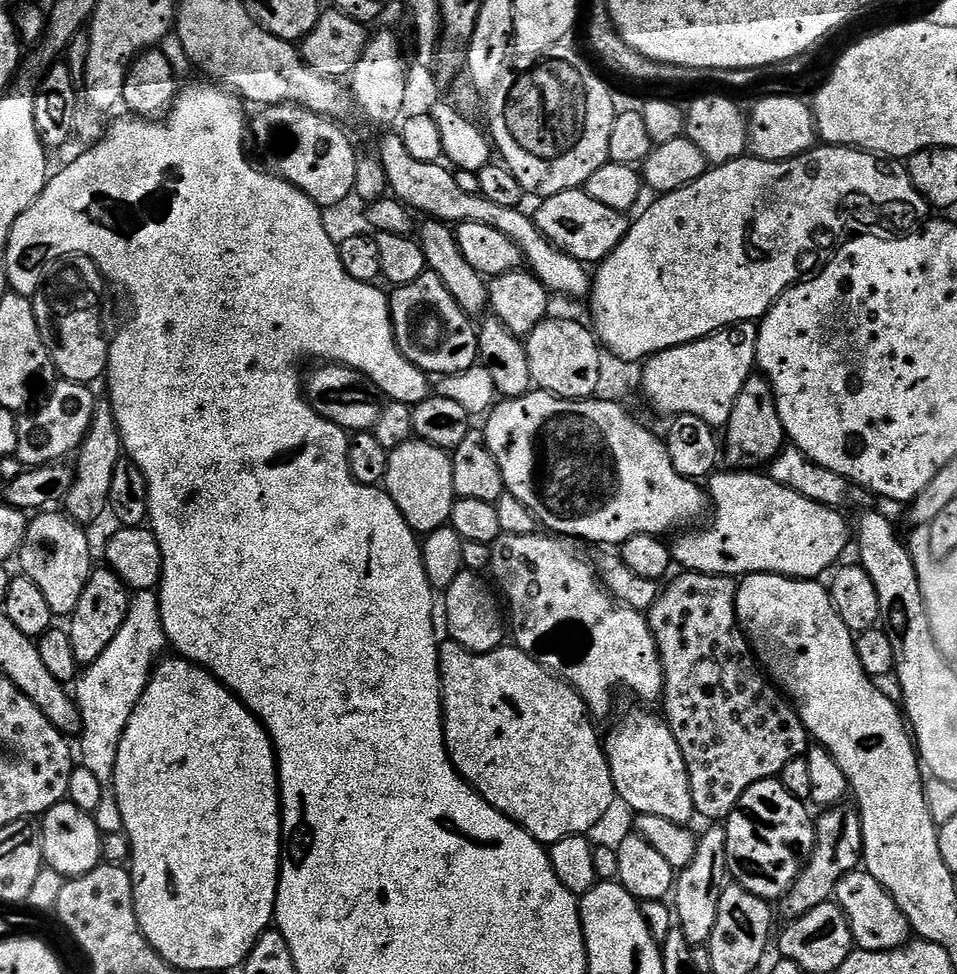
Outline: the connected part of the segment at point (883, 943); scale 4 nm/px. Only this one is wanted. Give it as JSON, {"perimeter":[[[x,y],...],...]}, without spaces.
{"perimeter":[[[867,870],[846,874],[842,882],[838,882],[834,900],[846,914],[855,947],[859,951],[889,952],[909,943],[908,919],[902,914],[892,895]]]}

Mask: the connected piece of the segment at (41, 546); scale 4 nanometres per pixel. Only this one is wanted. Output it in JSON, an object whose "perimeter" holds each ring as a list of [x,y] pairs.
{"perimeter":[[[44,510],[39,514],[33,515],[28,522],[28,529],[26,530],[26,534],[24,535],[24,541],[22,542],[22,546],[20,547],[20,551],[18,553],[18,561],[20,560],[20,564],[22,567],[23,575],[28,576],[30,578],[30,582],[34,582],[34,586],[38,586],[38,590],[42,590],[42,595],[46,597],[46,602],[50,606],[50,610],[52,611],[53,617],[60,618],[60,616],[64,616],[64,618],[71,617],[72,611],[78,606],[78,598],[82,598],[82,590],[86,590],[86,582],[89,578],[92,577],[92,573],[94,571],[94,563],[92,564],[92,544],[88,541],[88,536],[83,527],[77,524],[75,520],[72,519],[71,516],[65,514],[60,510]]]}

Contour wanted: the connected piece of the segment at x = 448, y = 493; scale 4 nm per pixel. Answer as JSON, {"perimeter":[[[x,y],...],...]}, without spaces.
{"perimeter":[[[413,438],[407,444],[391,449],[383,487],[396,503],[402,518],[417,534],[427,534],[445,527],[452,519],[452,505],[458,497],[454,490],[451,455],[425,440]]]}

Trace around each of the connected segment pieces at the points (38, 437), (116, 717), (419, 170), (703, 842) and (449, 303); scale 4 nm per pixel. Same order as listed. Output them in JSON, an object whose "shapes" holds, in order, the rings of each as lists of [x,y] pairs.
{"shapes":[[[[61,379],[56,386],[48,401],[37,410],[36,416],[29,420],[21,419],[16,456],[25,466],[55,465],[63,461],[60,460],[63,456],[71,457],[86,438],[86,430],[98,403],[97,397],[92,397],[93,389],[87,384],[75,384],[66,379]]],[[[155,591],[138,592],[131,597],[122,630],[114,634],[114,642],[102,650],[93,664],[79,673],[74,684],[74,699],[80,710],[82,731],[79,733],[78,760],[84,763],[84,772],[94,774],[100,783],[100,801],[96,804],[95,817],[98,830],[104,836],[124,831],[122,810],[118,810],[116,793],[111,786],[118,758],[122,734],[142,698],[158,661],[165,655],[166,637],[160,613],[160,598]]],[[[398,134],[381,138],[378,155],[386,170],[391,195],[401,204],[412,210],[417,208],[418,211],[428,215],[425,217],[449,226],[459,226],[470,222],[478,222],[482,226],[494,226],[494,230],[506,234],[506,238],[510,238],[510,242],[519,246],[521,257],[526,261],[532,275],[543,282],[549,293],[561,292],[564,296],[587,297],[589,295],[589,269],[573,256],[568,256],[562,250],[554,247],[540,233],[535,219],[529,213],[527,216],[520,208],[498,206],[482,195],[466,194],[466,190],[458,187],[455,175],[443,163],[418,162],[418,158],[414,158],[406,151],[406,146]]],[[[708,826],[704,833],[699,833],[690,866],[679,869],[674,885],[674,920],[693,946],[707,945],[714,934],[714,922],[718,922],[718,902],[729,880],[726,830],[723,826]]],[[[426,270],[414,282],[393,287],[391,291],[388,309],[392,312],[396,345],[415,368],[439,378],[465,372],[477,364],[480,354],[477,325],[454,302],[438,274]]]]}

